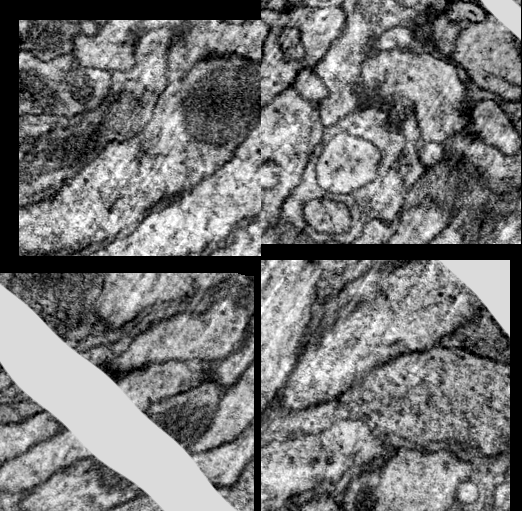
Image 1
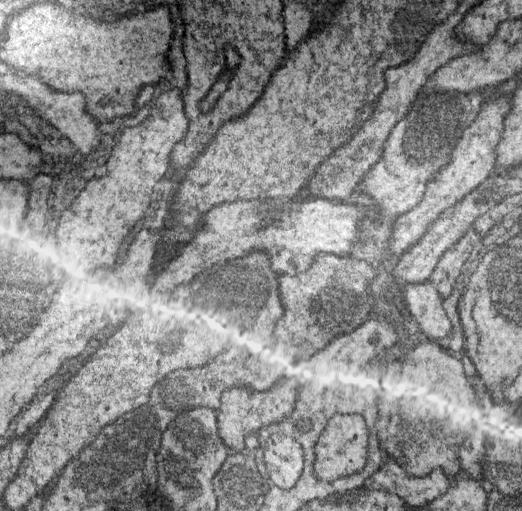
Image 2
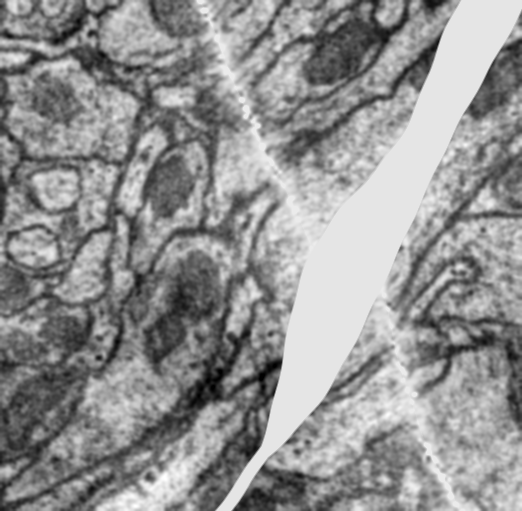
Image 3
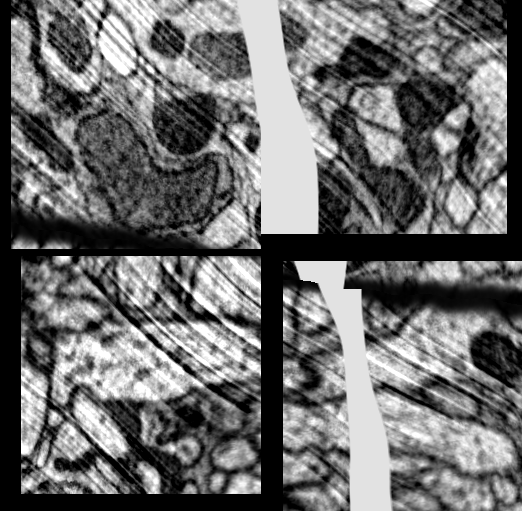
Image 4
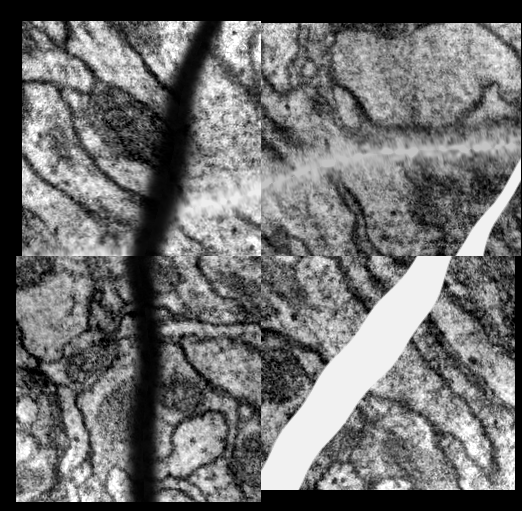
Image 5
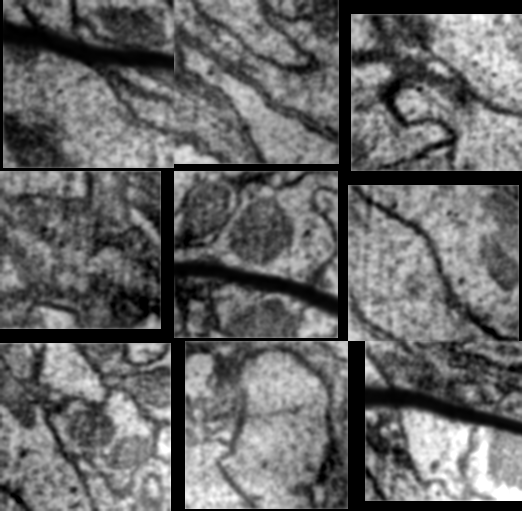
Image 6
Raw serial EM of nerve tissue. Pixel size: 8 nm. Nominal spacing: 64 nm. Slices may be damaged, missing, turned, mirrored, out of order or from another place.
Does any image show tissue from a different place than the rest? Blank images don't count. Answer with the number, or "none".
4

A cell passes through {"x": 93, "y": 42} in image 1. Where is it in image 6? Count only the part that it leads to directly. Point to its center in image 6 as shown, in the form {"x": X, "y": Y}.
{"x": 64, "y": 367}

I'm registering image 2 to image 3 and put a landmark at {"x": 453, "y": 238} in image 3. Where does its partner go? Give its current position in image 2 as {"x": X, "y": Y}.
{"x": 263, "y": 56}

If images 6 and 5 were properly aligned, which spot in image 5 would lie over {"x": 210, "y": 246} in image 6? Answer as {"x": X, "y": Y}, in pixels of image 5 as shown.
{"x": 127, "y": 361}

